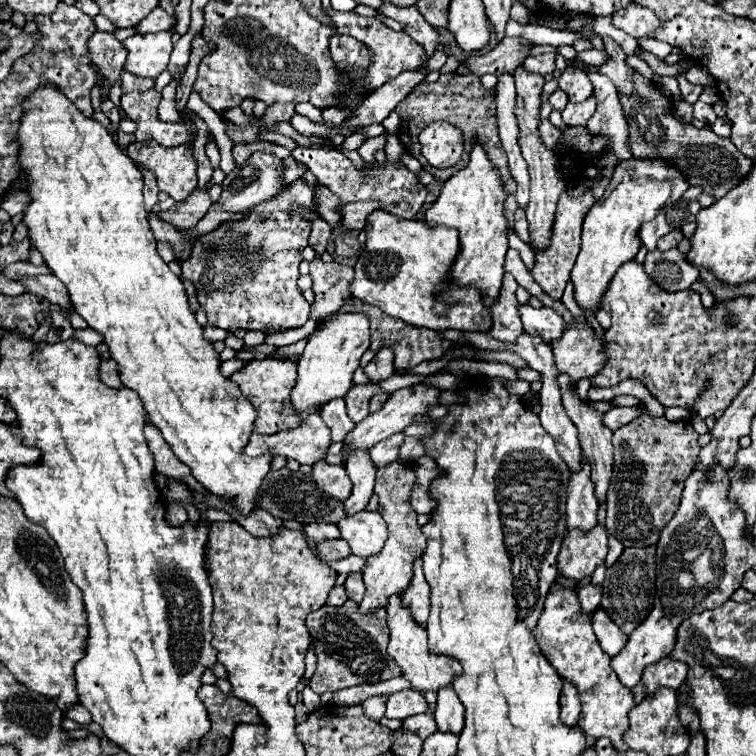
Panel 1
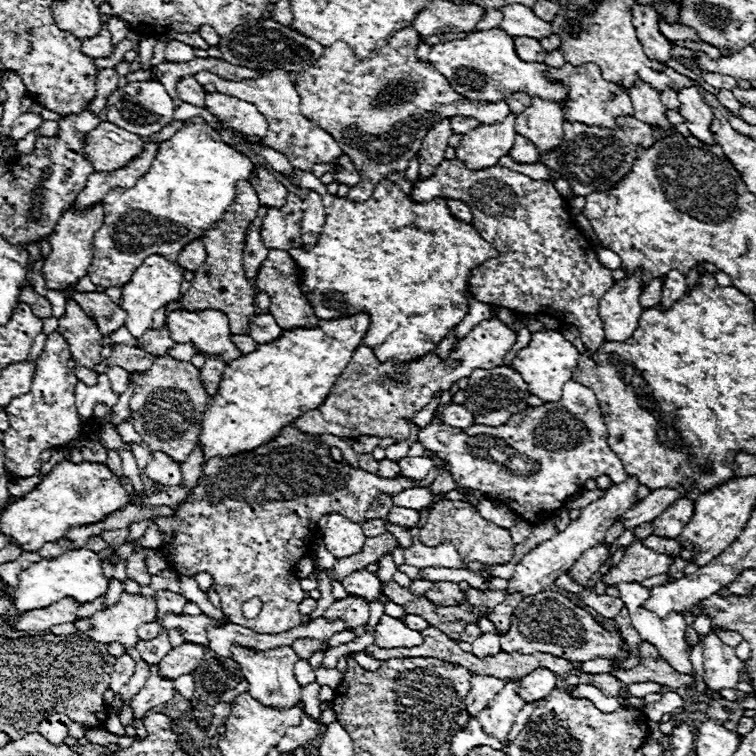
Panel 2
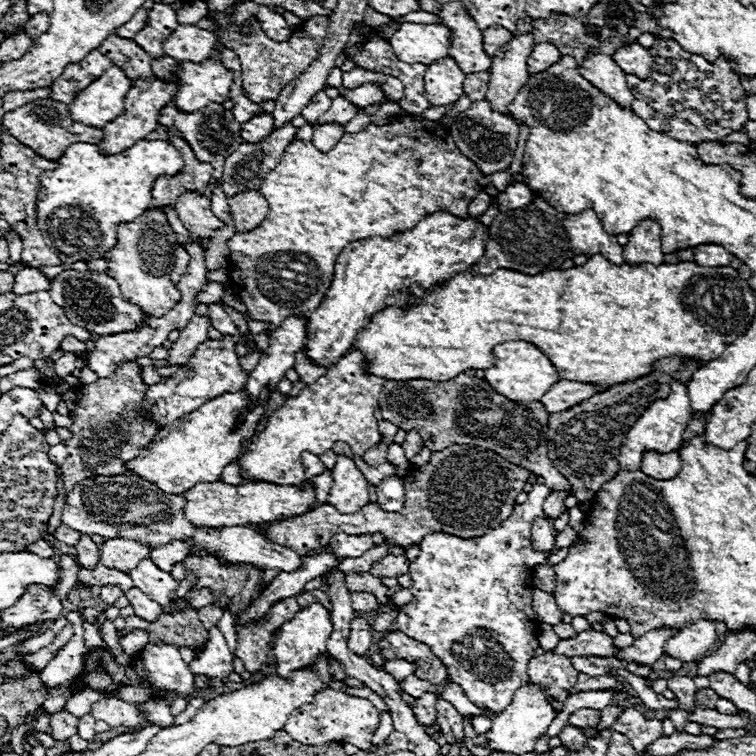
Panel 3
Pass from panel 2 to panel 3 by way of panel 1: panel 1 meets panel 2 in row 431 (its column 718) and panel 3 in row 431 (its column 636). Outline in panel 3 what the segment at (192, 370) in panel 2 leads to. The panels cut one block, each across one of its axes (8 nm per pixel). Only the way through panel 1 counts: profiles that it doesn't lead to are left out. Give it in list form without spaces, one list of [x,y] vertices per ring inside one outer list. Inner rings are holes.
[[[138,362],[122,364],[112,376],[98,378],[94,384],[78,388],[76,408],[72,412],[74,424],[70,426],[72,438],[68,444],[68,460],[60,466],[64,490],[72,492],[74,484],[90,476],[118,476],[126,474],[124,464],[138,456],[138,452],[160,430],[146,412],[140,412],[140,404],[146,398],[146,384],[142,380],[142,366]]]

